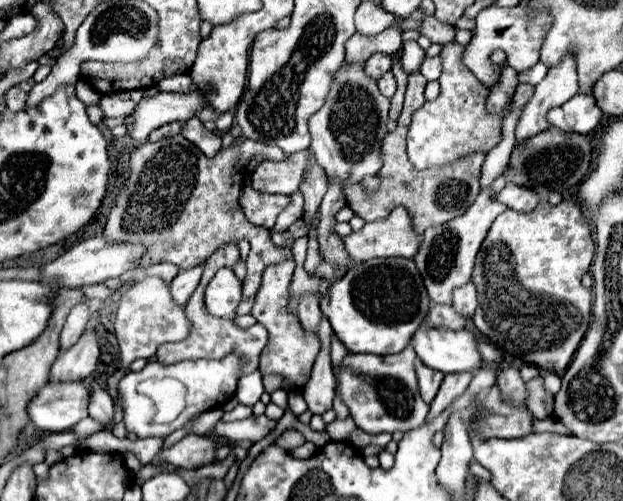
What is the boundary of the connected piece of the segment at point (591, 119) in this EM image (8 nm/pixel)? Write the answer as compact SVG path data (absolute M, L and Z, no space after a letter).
M576 94L566 104L552 108L548 112L550 126L560 128L564 132L576 132L576 134L588 134L592 132L604 114L596 106L594 98L590 94Z

